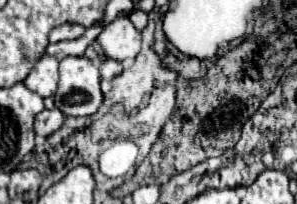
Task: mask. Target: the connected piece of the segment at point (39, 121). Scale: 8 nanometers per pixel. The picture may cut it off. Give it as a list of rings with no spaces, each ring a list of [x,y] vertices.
[[[57,108],[55,110],[43,110],[35,116],[35,134],[37,136],[49,136],[61,128],[63,120],[65,120],[65,114],[59,112]]]

